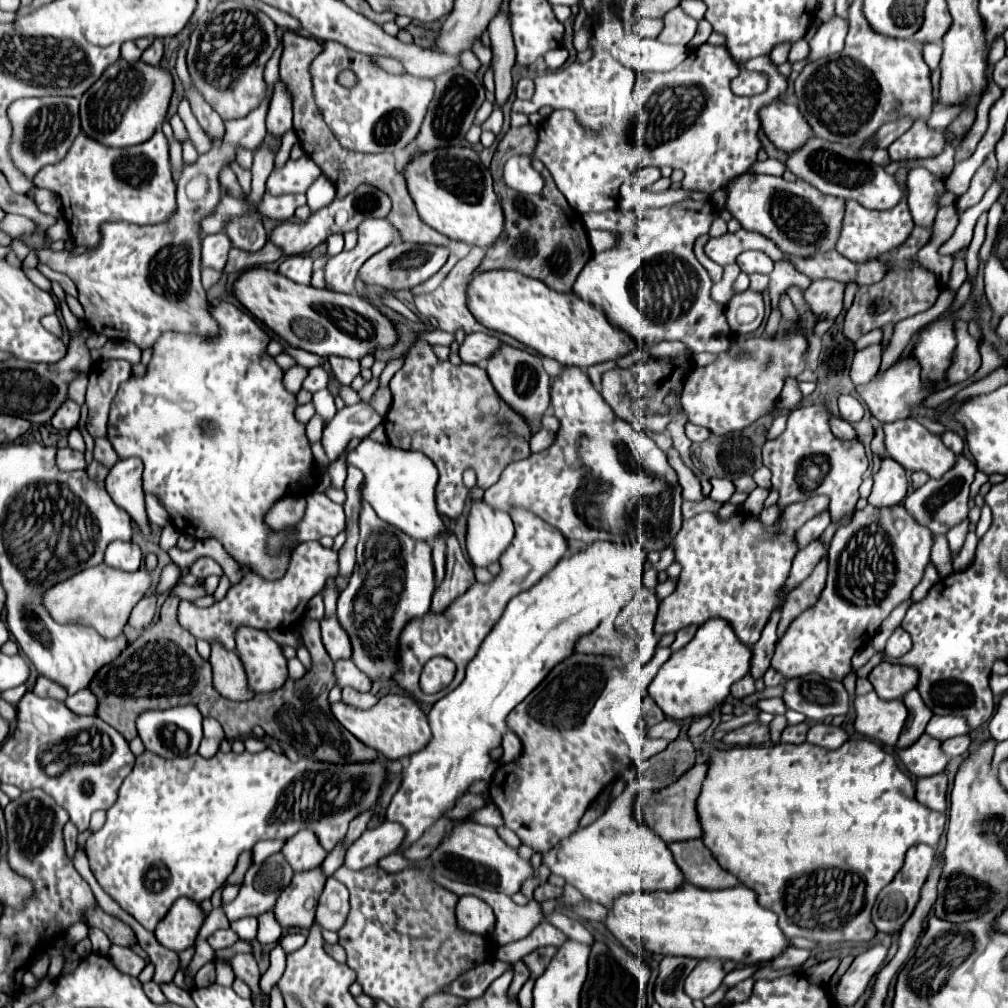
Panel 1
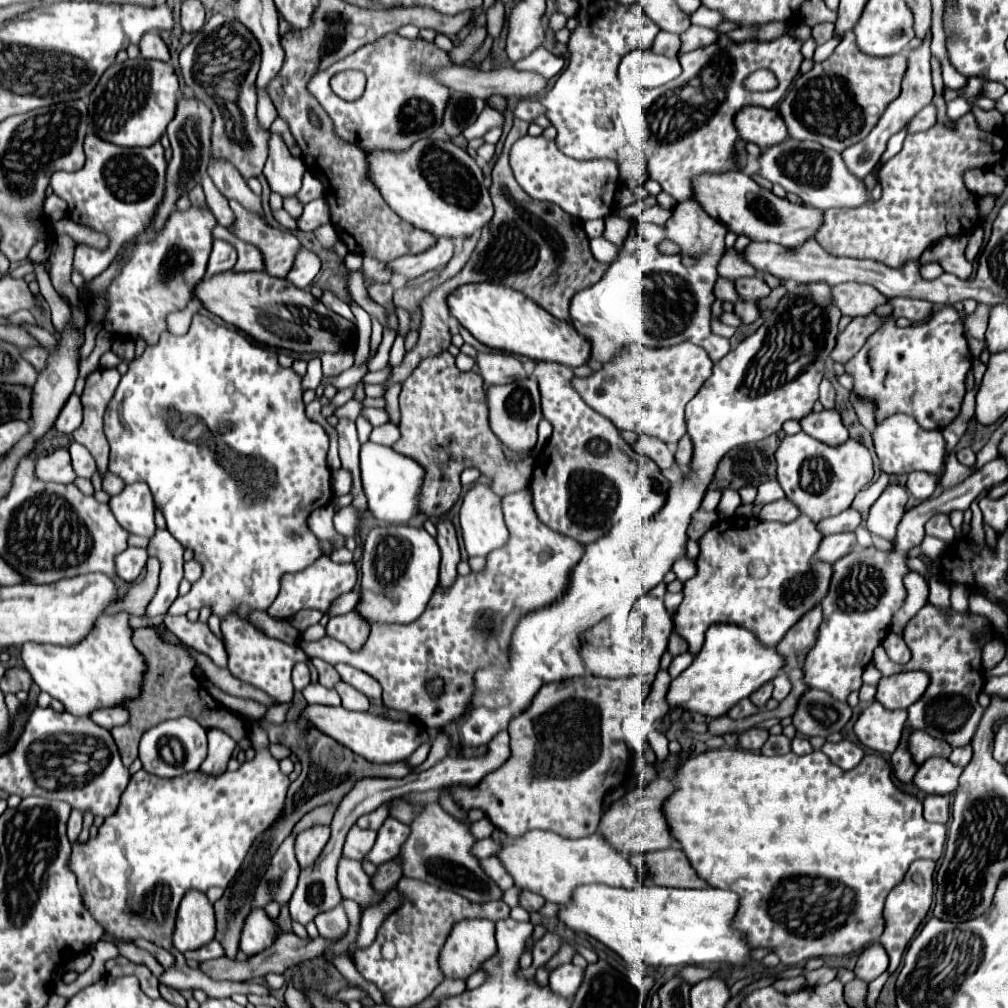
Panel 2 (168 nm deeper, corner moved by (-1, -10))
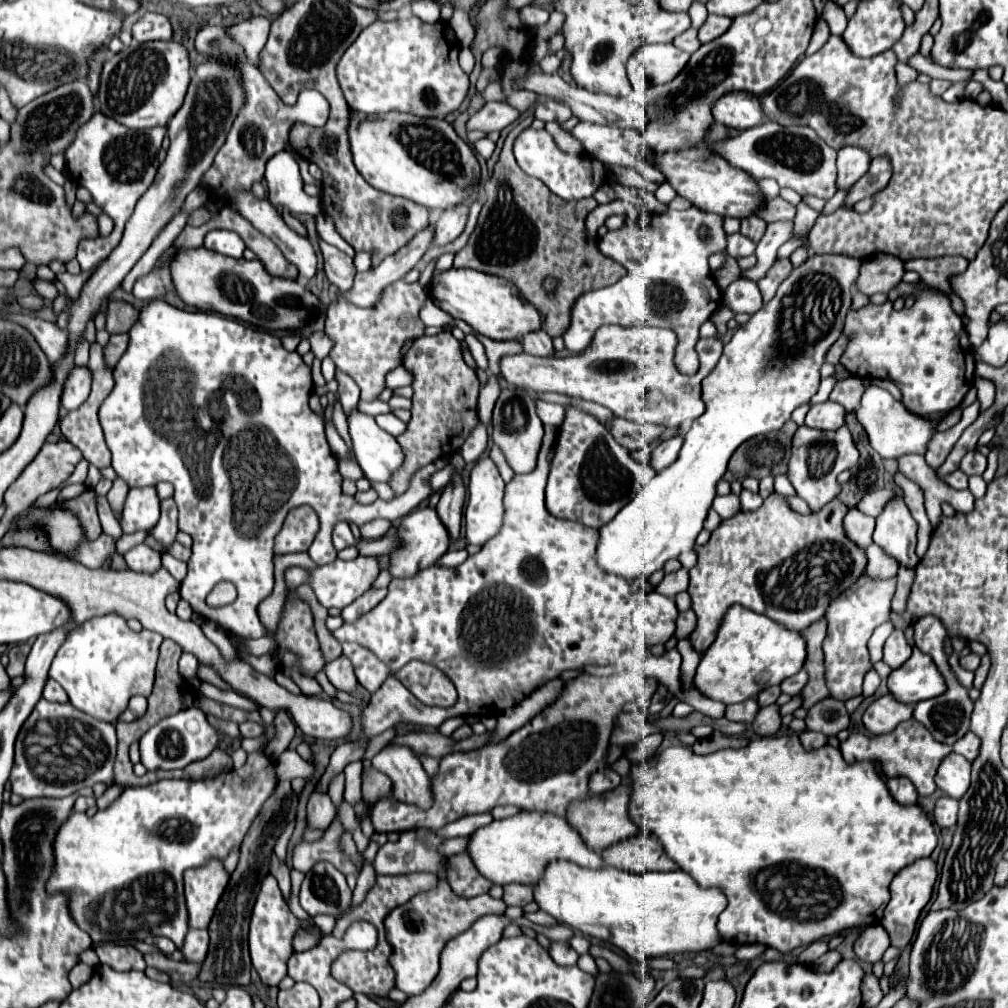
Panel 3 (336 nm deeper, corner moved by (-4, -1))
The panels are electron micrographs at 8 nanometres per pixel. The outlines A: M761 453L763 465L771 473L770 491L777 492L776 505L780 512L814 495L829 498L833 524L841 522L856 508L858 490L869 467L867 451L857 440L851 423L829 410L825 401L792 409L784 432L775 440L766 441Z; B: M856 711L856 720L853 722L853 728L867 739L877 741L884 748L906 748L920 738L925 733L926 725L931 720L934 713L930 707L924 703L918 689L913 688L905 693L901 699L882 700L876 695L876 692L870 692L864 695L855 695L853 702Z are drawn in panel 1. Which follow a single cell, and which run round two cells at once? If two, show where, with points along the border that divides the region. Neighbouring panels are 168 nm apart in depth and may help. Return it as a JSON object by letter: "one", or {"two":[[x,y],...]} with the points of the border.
{"A":{"two":[[832,412],[828,421],[831,433],[839,439],[856,439]]},"B":{"two":[[902,698],[907,715],[899,731],[898,739],[895,743],[896,746]]}}

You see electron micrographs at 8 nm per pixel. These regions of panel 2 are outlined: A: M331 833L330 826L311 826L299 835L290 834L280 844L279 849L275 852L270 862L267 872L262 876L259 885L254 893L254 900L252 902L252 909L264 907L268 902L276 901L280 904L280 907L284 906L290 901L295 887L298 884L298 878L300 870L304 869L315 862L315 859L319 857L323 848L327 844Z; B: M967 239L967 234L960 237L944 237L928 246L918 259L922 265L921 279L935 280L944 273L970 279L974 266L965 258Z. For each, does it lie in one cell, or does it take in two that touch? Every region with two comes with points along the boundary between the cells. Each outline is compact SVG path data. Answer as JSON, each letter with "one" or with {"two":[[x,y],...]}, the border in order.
{"A":{"two":[[296,836],[293,847],[301,869]]},"B":{"two":[[922,265],[930,261],[936,261],[944,272]]}}

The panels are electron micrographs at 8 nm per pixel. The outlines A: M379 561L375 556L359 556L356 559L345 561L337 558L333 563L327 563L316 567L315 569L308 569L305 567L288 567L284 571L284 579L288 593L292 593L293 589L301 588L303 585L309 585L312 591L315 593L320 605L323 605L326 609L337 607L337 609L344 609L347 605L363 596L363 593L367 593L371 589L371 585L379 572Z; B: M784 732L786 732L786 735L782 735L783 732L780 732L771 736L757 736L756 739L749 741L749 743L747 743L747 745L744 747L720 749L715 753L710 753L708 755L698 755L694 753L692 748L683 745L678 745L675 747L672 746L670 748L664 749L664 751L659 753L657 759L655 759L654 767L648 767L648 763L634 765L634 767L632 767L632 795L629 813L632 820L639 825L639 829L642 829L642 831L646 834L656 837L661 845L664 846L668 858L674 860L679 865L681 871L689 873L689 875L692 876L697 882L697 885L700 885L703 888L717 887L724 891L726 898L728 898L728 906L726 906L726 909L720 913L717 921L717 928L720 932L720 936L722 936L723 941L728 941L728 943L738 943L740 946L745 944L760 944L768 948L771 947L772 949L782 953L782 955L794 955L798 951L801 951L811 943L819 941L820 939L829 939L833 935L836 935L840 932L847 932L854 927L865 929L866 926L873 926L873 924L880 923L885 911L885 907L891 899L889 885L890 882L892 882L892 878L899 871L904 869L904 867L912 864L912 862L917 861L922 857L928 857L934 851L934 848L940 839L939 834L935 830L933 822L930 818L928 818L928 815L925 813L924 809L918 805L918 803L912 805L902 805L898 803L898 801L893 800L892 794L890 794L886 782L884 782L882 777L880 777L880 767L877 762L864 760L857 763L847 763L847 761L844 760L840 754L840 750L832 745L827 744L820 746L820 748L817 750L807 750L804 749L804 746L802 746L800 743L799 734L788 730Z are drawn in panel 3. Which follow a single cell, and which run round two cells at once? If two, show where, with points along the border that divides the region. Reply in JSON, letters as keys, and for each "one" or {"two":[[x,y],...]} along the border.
{"A":"one","B":"one"}

